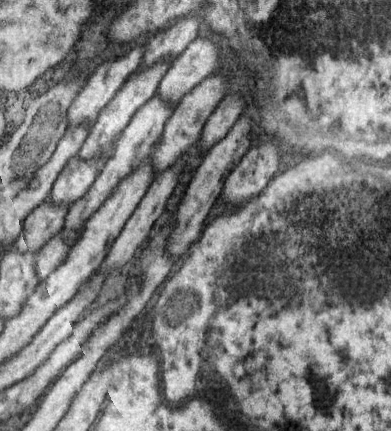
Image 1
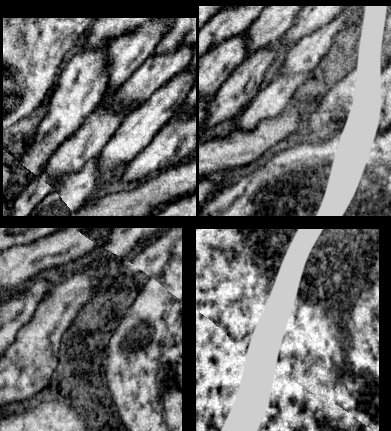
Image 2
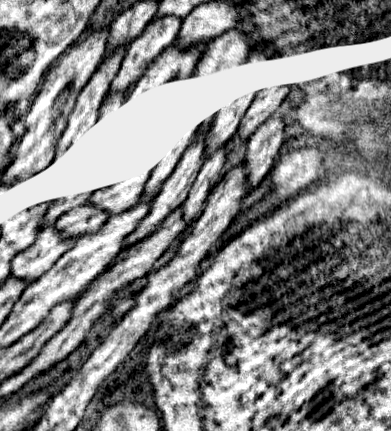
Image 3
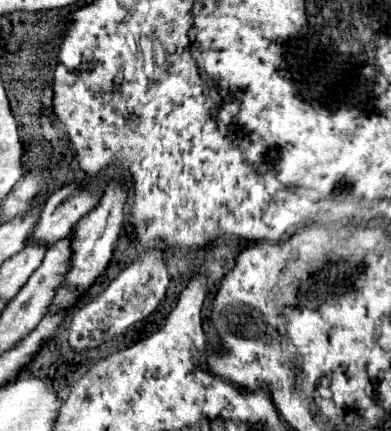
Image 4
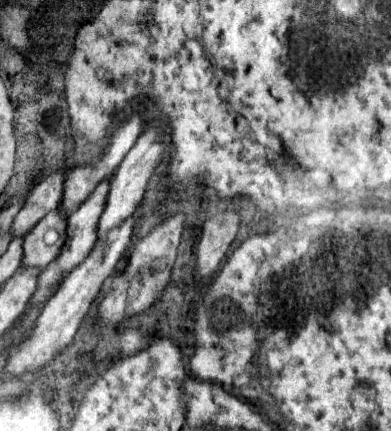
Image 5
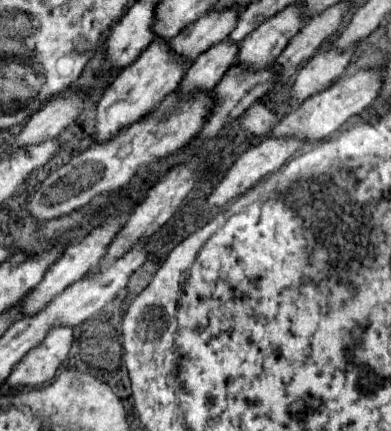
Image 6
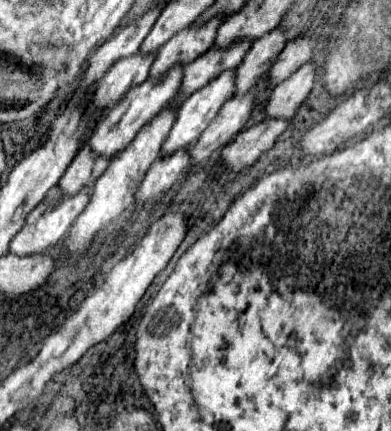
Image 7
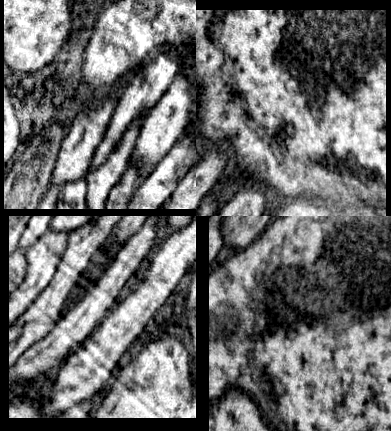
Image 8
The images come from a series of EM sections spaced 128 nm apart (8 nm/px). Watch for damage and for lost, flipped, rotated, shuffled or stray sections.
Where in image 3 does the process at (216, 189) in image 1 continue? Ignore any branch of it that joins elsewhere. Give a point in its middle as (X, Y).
(264, 148)

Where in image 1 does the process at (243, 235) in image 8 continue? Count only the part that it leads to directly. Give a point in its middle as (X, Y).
(262, 163)

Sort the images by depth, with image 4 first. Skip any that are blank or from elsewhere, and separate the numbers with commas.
4, 5, 8, 1, 3, 7, 2, 6

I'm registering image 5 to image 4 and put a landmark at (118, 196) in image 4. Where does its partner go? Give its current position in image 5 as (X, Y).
(120, 197)

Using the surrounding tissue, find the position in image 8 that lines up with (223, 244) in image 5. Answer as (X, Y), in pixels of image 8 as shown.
(237, 250)

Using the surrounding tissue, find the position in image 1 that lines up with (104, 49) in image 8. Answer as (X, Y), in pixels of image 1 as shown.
(96, 48)

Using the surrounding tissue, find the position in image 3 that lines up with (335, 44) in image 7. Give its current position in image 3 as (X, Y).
(330, 38)

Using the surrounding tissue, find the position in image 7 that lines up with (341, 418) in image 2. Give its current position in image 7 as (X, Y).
(329, 394)

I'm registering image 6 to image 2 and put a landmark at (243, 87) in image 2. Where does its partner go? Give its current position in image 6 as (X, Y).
(262, 92)

